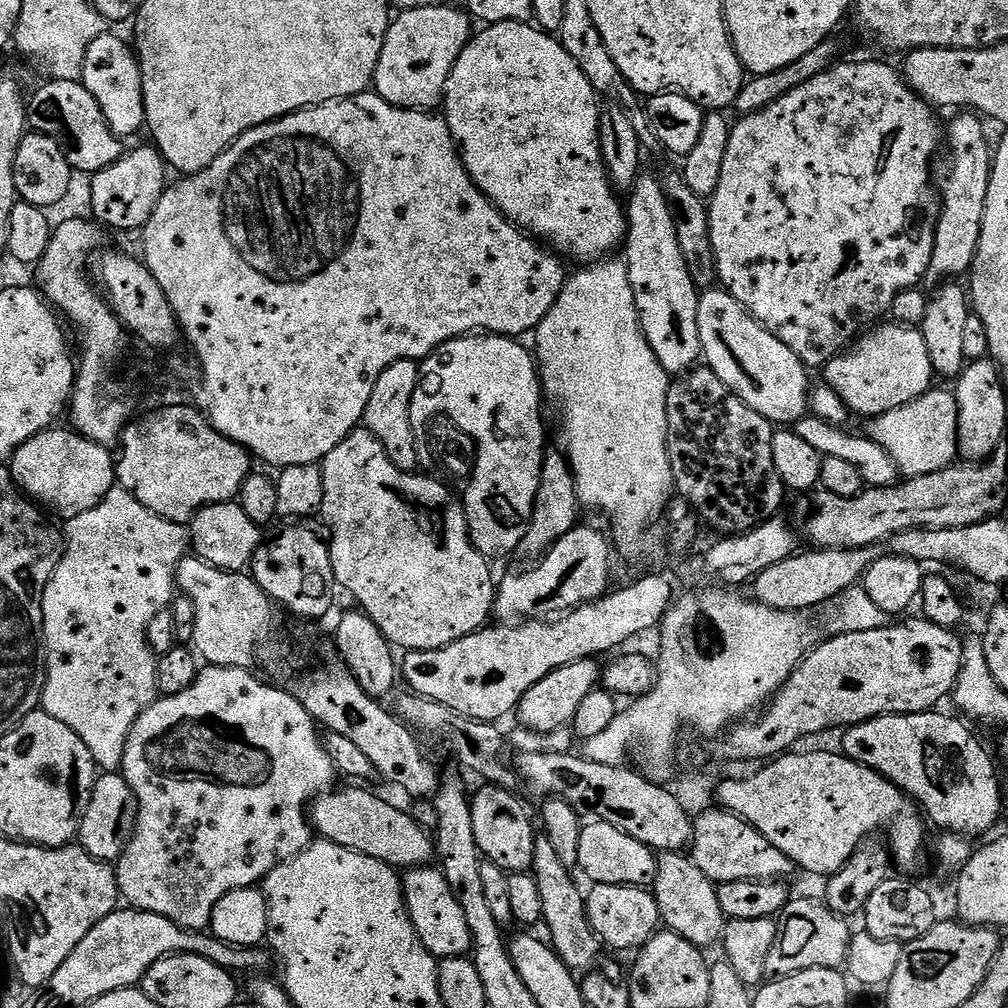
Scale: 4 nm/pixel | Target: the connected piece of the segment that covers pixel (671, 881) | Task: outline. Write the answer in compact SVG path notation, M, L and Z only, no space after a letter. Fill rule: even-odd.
M661 852L656 861L656 877L650 885L656 897L660 919L667 931L686 938L695 948L708 950L711 944L719 945L724 935L726 918L718 906L716 884L702 870L698 870L691 855L684 852Z

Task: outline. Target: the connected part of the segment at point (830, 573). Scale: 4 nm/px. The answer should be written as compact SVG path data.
M879 547L871 548L822 548L797 551L795 556L782 558L774 566L766 566L762 574L751 581L751 599L757 600L762 606L770 606L783 612L807 613L807 608L816 608L819 604L827 605L835 601L848 588L857 587L861 583L865 570L880 559L882 552Z

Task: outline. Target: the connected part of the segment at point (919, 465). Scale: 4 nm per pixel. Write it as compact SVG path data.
M939 386L914 402L906 402L906 406L898 406L898 410L875 417L869 424L872 425L866 428L867 435L894 460L901 477L934 474L957 459L958 402L951 391L943 392Z

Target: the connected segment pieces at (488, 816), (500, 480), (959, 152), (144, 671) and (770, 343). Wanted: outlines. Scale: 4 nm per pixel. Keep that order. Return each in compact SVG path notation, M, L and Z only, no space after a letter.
M484 786L477 796L471 797L472 817L474 818L474 842L478 842L481 857L494 862L503 872L524 874L534 862L534 846L537 829L532 829L532 820L524 809L515 791L495 786Z
M495 334L457 336L439 344L420 364L418 386L410 406L410 422L420 423L423 416L436 408L452 412L476 440L480 440L480 468L476 468L476 484L472 492L462 492L464 517L472 544L486 558L508 556L519 549L532 516L534 498L540 485L540 461L544 459L544 420L540 417L542 385L533 353L520 345L519 339Z
M971 110L961 111L953 116L956 117L946 124L948 177L938 184L940 215L936 217L930 266L923 278L923 283L929 284L927 287L932 290L939 289L949 282L959 281L971 273L978 242L982 238L982 218L986 214L986 194L992 177L994 148L991 143L988 145L985 121Z
M112 487L108 495L100 504L94 506L85 513L69 519L63 529L64 553L50 578L50 582L44 591L42 598L42 614L44 615L44 650L46 653L46 671L44 673L44 693L40 699L42 711L50 714L50 718L58 718L62 726L70 726L82 742L86 742L86 750L94 758L97 769L104 772L117 771L124 763L124 751L126 750L126 738L134 726L134 722L145 712L152 701L157 699L158 689L156 687L156 661L158 659L152 647L148 644L148 627L150 622L159 612L165 611L174 599L176 588L176 571L180 561L184 559L190 548L190 536L185 525L175 524L142 506L138 498L134 498L125 488Z
M708 290L701 295L698 302L698 334L703 363L711 368L714 374L718 374L724 385L738 398L742 398L746 406L758 410L758 414L771 420L773 425L795 425L796 421L809 411L809 369L800 361L798 354L790 350L790 346L778 342L778 338L774 338L774 334L764 329L731 294L723 290Z

